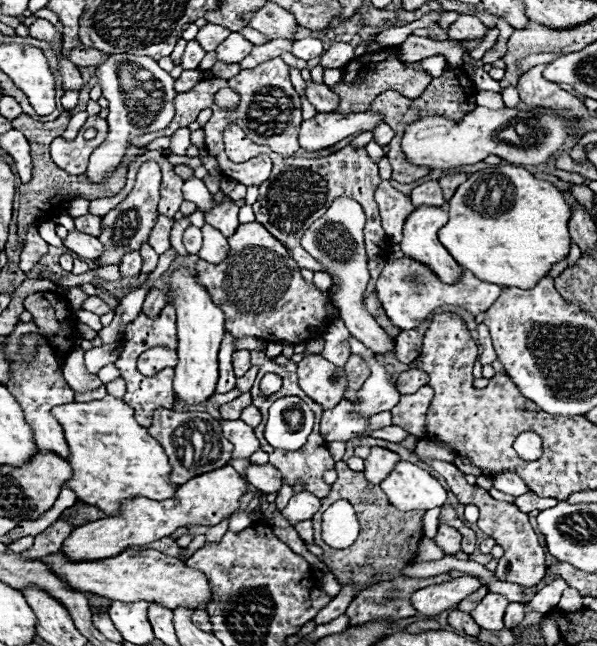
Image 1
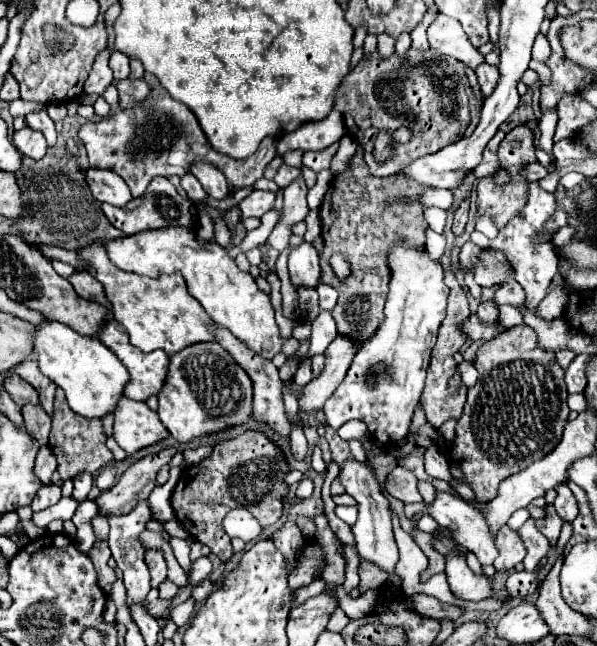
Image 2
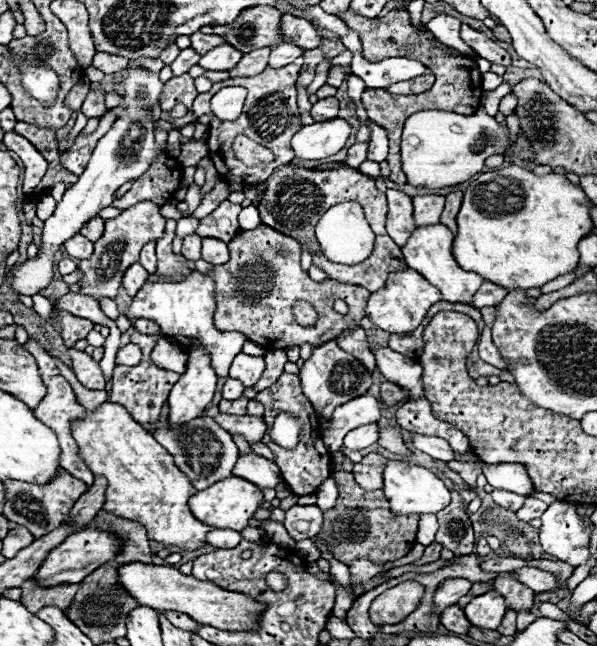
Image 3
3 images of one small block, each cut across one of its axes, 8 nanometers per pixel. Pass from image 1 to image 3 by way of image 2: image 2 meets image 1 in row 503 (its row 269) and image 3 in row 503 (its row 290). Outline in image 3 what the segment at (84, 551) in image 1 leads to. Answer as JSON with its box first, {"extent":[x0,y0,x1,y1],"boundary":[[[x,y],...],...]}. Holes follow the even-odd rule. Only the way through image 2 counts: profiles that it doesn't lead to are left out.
{"extent":[190,476,264,532],"boundary":[[[230,476],[226,480],[220,480],[218,484],[212,484],[206,490],[196,492],[190,498],[190,510],[200,522],[206,522],[208,526],[232,528],[236,532],[242,532],[244,528],[248,528],[248,522],[254,518],[254,514],[256,514],[256,510],[260,508],[262,502],[264,502],[262,490],[256,484],[242,480],[238,476]]]}

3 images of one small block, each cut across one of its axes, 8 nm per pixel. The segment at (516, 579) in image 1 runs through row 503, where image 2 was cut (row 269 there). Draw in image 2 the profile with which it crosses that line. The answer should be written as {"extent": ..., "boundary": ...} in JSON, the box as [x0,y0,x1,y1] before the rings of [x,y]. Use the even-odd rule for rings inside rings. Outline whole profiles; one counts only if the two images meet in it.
{"extent":[458,242,508,286],"boundary":[[[466,242],[458,254],[460,270],[464,274],[472,272],[476,284],[480,286],[496,286],[506,278],[508,266],[506,256],[500,250],[484,250],[472,242]]]}

